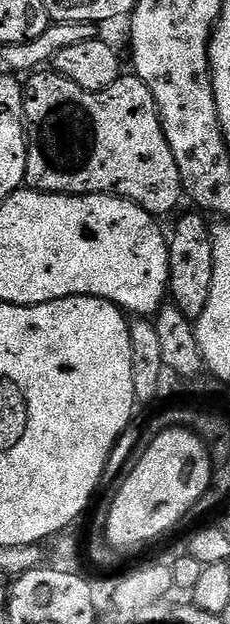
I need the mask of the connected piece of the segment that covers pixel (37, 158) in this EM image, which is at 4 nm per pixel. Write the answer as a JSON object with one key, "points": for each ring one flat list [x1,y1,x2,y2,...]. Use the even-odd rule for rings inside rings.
{"points":[[37,71,24,82,25,95,25,123,29,139,29,154,27,155,27,171,25,172,25,185,30,189,39,189,42,193,68,193,70,195,84,195,87,193,110,193,113,197,122,197,139,207,143,207,154,217,164,218,164,213,169,213,180,201,183,201,181,176,179,167,175,167,175,155,171,155,171,147,167,143,167,135,161,126,161,112,157,110,155,95,142,83,136,75,122,75,109,89,98,93,87,91,62,73,56,71]]}

